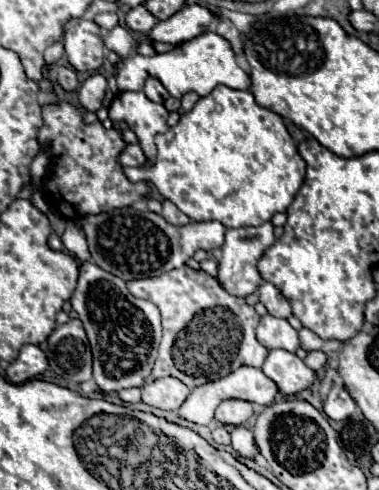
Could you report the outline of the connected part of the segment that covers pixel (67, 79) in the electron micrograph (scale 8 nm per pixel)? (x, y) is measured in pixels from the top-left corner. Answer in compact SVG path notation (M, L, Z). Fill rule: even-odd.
M60 67L60 71L58 71L58 83L60 83L66 91L76 89L76 87L78 87L76 71L74 71L74 69L68 69L68 67Z

